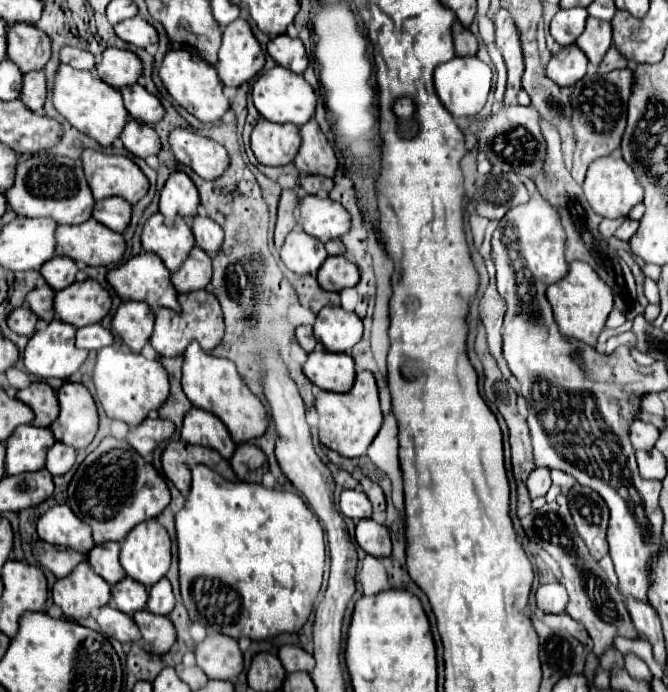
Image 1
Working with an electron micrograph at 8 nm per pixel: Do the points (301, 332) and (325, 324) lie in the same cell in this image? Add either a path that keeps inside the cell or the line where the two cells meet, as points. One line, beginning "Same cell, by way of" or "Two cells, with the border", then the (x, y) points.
Two cells, with the border (313, 329), (314, 337), (319, 341), (319, 344)

